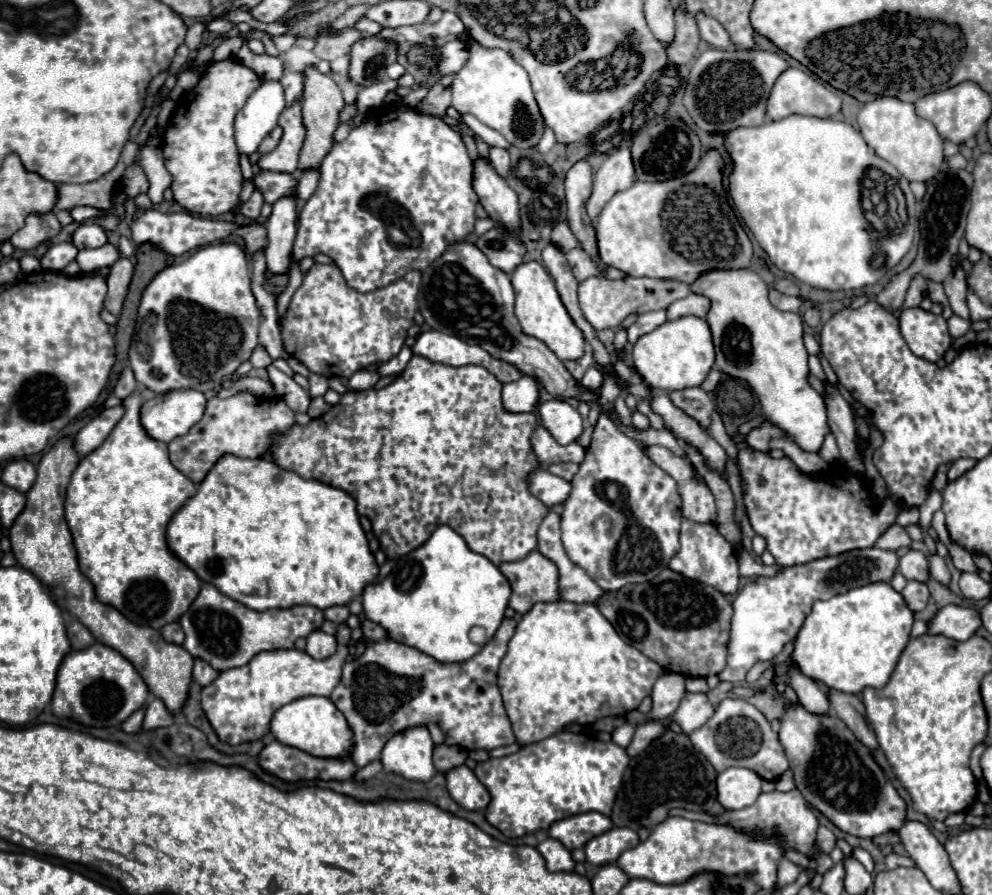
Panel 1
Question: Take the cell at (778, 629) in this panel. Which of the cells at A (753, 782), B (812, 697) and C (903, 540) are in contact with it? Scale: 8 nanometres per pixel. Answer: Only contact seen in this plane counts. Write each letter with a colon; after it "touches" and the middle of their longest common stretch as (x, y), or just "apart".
A: apart
B: apart
C: touches (884, 548)

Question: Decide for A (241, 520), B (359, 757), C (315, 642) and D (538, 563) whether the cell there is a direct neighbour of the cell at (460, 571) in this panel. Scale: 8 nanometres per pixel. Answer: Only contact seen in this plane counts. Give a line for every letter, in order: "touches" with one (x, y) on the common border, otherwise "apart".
A: touches (365, 587)
B: touches (446, 662)
C: apart
D: touches (508, 583)

